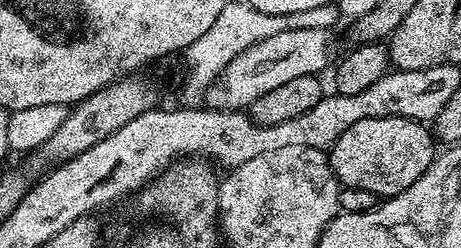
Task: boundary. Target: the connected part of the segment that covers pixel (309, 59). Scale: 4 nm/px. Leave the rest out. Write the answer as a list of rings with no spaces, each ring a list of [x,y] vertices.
[[[324,26],[315,28],[291,28],[287,32],[275,32],[267,40],[259,40],[251,48],[239,52],[225,71],[208,86],[203,95],[203,102],[211,110],[248,111],[259,96],[280,88],[296,80],[298,76],[320,75],[321,70],[329,66],[329,57],[333,54],[333,38]]]

